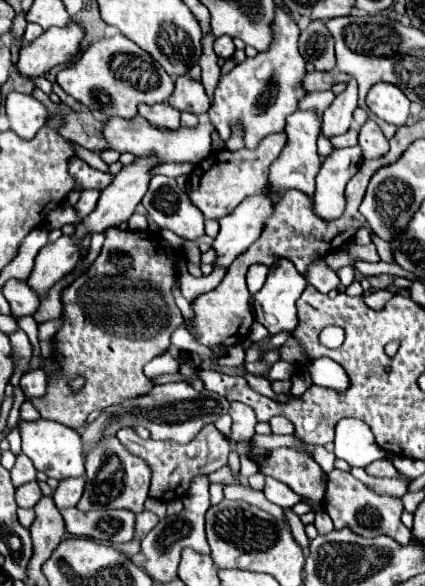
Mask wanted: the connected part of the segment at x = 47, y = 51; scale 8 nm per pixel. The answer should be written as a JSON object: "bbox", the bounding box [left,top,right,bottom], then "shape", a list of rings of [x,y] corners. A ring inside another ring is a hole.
{"bbox":[18,21,86,77],"shape":[[[70,21],[66,27],[50,27],[32,43],[24,43],[20,49],[18,71],[24,77],[40,77],[56,65],[72,63],[80,53],[80,43],[86,29]]]}

